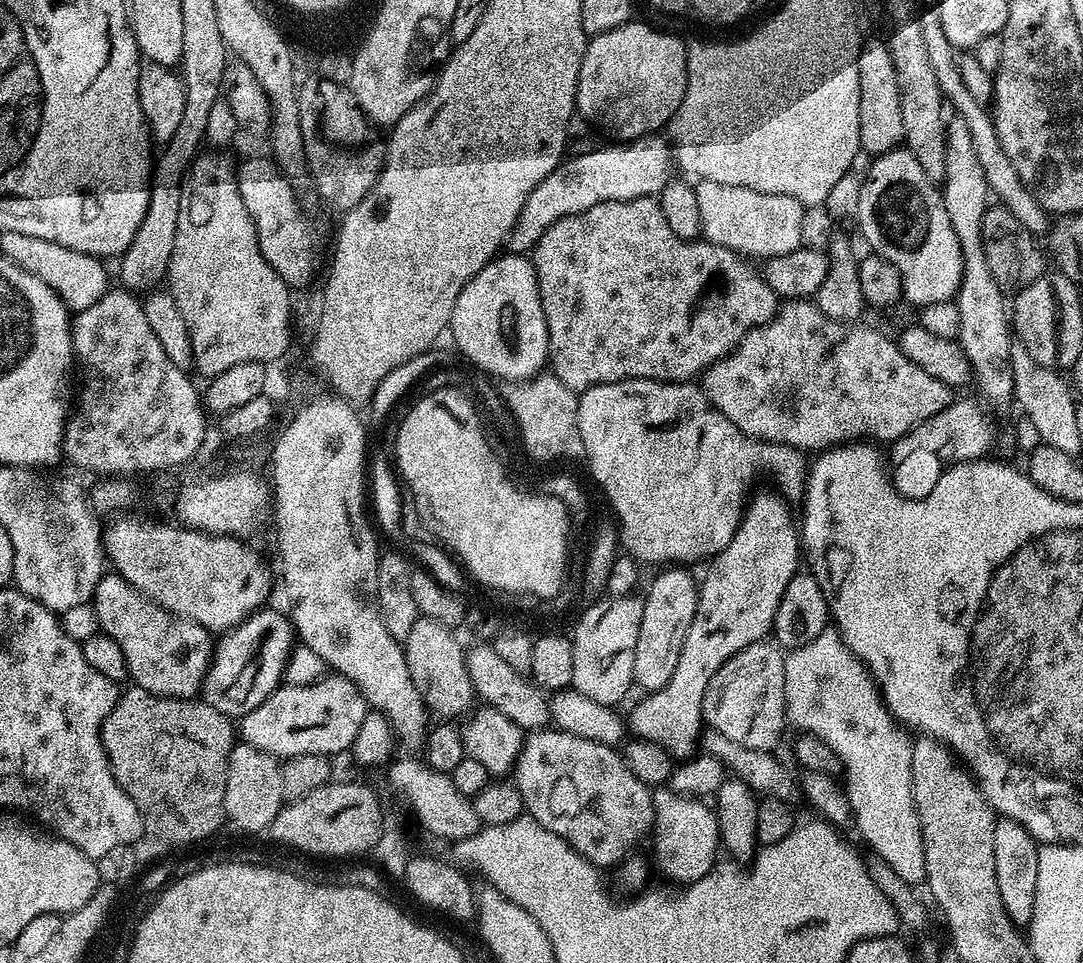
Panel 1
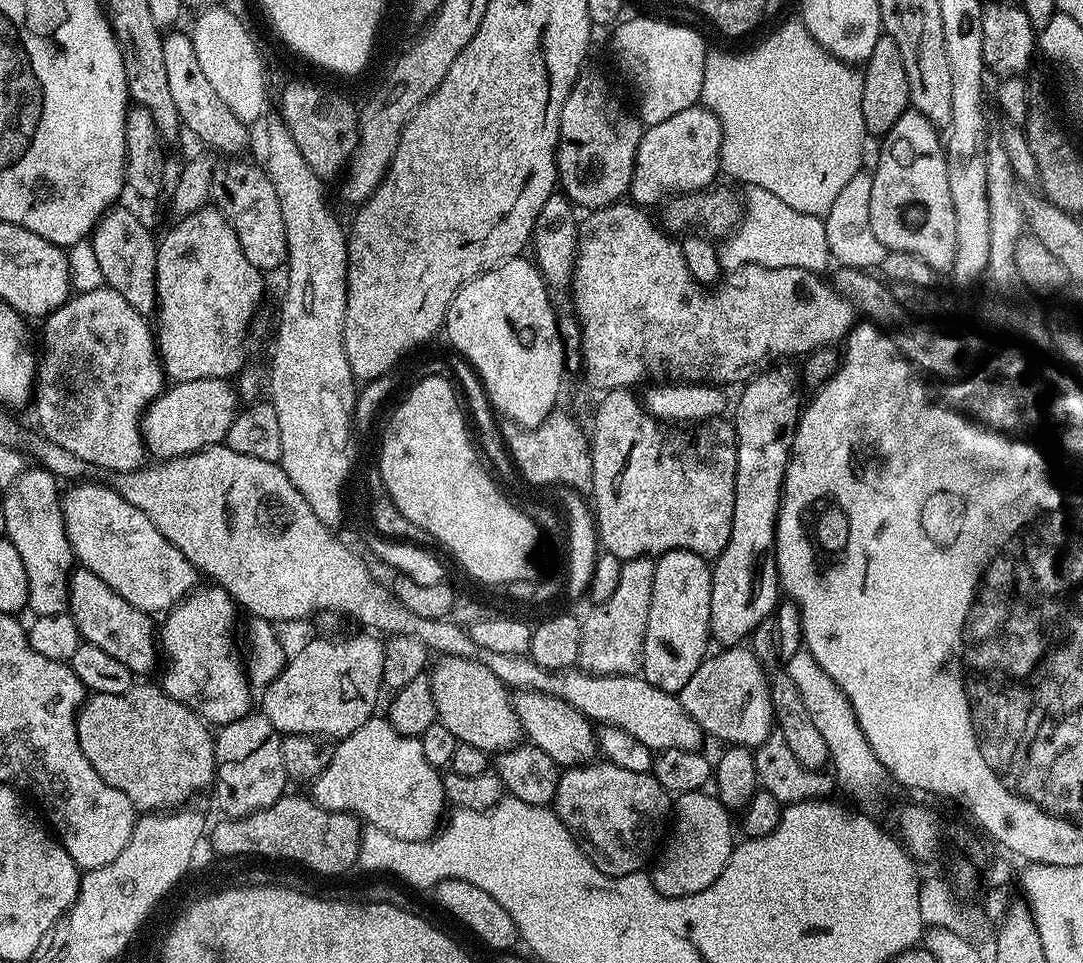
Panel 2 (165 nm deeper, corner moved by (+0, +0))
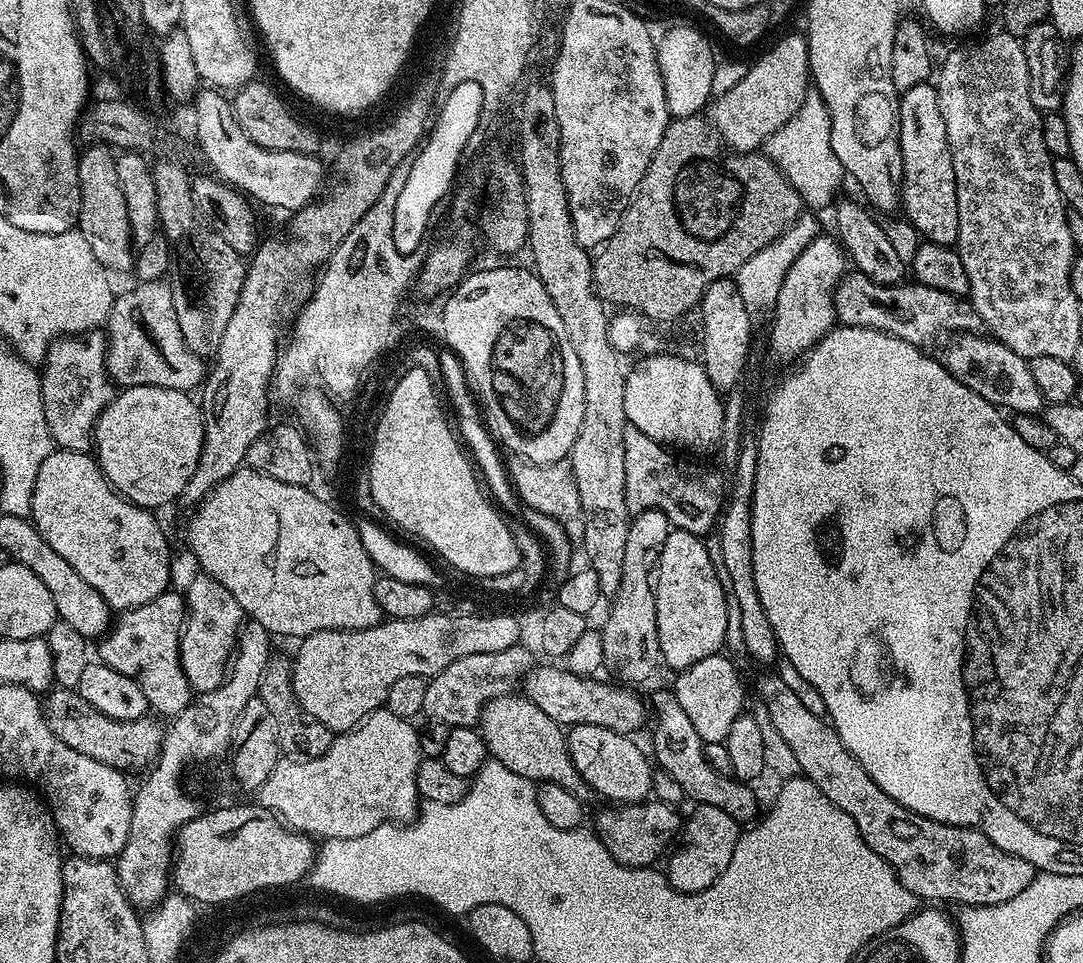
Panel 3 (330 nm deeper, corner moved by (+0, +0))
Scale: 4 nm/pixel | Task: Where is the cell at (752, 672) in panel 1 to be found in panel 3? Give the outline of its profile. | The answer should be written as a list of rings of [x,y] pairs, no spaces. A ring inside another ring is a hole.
[[[717,654],[710,658],[702,658],[702,662],[694,662],[694,666],[683,669],[674,685],[678,698],[678,706],[686,710],[686,718],[690,718],[694,730],[705,744],[722,744],[730,734],[730,726],[745,711],[744,684],[740,681],[738,668],[727,655]]]

